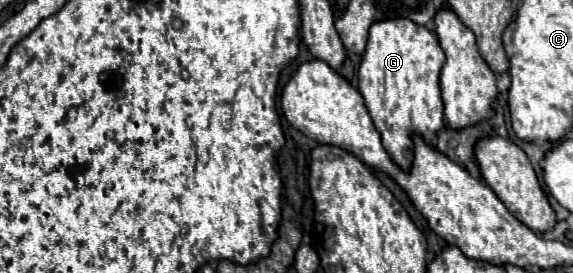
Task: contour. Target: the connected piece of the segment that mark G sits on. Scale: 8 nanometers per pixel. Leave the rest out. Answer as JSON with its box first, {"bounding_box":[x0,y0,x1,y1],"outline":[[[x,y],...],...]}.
{"bounding_box":[359,17,445,169],"outline":[[[397,17],[377,21],[369,29],[367,47],[359,65],[359,91],[365,99],[369,115],[381,133],[383,145],[401,169],[409,169],[413,161],[411,135],[421,135],[427,143],[443,129],[443,101],[439,89],[439,73],[445,55],[437,37],[411,19]]]}

